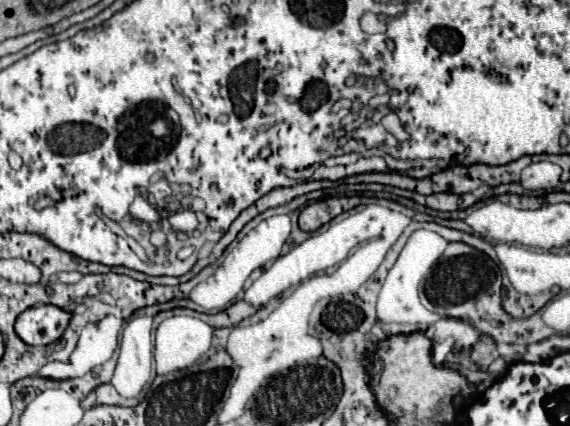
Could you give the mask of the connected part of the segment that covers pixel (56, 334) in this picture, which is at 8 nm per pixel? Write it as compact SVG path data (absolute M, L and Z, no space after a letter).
M40 304L26 308L16 318L16 334L30 346L56 342L70 322L70 312L54 304Z

